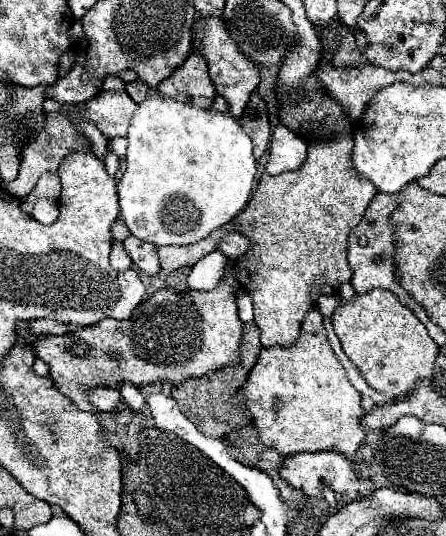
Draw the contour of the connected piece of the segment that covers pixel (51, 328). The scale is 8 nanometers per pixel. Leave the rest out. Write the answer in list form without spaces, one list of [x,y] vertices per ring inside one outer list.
[[[34,319],[28,323],[28,329],[32,335],[64,335],[72,331],[66,323],[54,323],[52,319]]]

